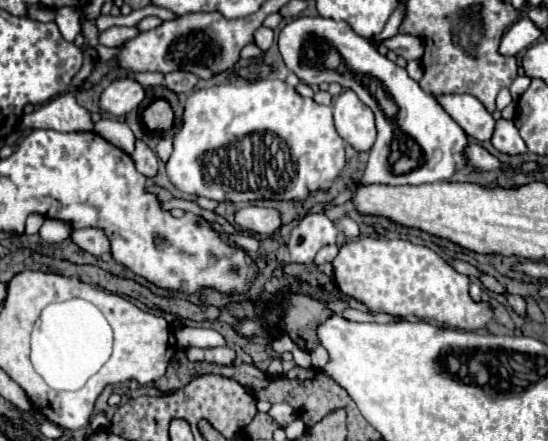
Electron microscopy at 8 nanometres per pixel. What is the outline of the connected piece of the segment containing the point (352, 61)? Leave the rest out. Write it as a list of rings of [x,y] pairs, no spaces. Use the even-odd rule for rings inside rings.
[[[297,17],[289,21],[279,33],[279,51],[285,65],[307,85],[315,87],[319,83],[339,83],[343,89],[351,89],[357,97],[373,109],[377,123],[377,141],[371,149],[363,185],[385,183],[385,185],[423,185],[453,177],[457,171],[467,167],[467,133],[443,111],[439,101],[421,89],[421,85],[411,79],[405,67],[395,65],[385,55],[381,55],[365,37],[357,35],[345,21],[323,19],[323,17]],[[373,79],[387,91],[387,95],[399,107],[395,121],[389,121],[373,95]],[[393,147],[409,147],[411,167],[409,171],[397,173],[391,163]]]

